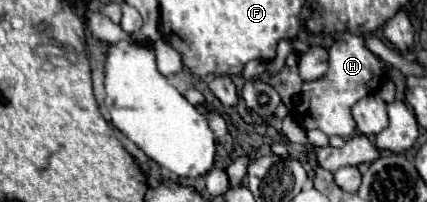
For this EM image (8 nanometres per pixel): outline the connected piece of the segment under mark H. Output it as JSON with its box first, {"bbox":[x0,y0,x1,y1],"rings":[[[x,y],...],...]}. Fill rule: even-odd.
{"bbox":[293,34,387,138],"rings":[[[347,34],[347,38],[339,38],[328,50],[328,54],[329,64],[327,74],[325,74],[321,80],[305,82],[305,84],[303,84],[301,102],[299,102],[297,108],[293,110],[293,116],[295,116],[295,120],[299,122],[299,126],[301,126],[303,130],[313,130],[313,128],[317,128],[317,130],[325,132],[327,136],[337,134],[337,136],[341,136],[341,138],[351,138],[353,132],[355,132],[355,120],[353,120],[353,116],[351,116],[351,106],[353,106],[357,100],[361,100],[363,96],[373,94],[373,92],[377,90],[377,84],[381,84],[381,82],[385,80],[385,72],[387,72],[387,70],[385,70],[385,66],[379,62],[379,58],[377,58],[373,52],[369,52],[369,50],[365,48],[363,38],[353,36],[353,34]]]}

